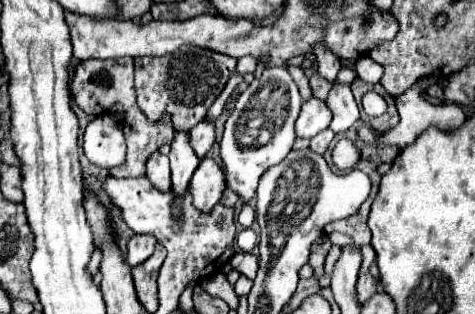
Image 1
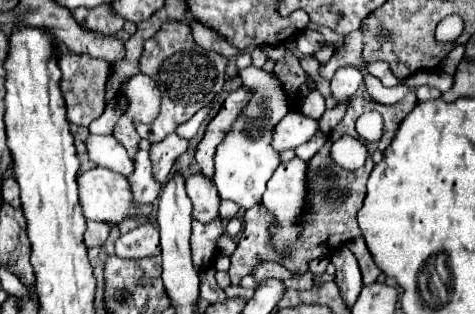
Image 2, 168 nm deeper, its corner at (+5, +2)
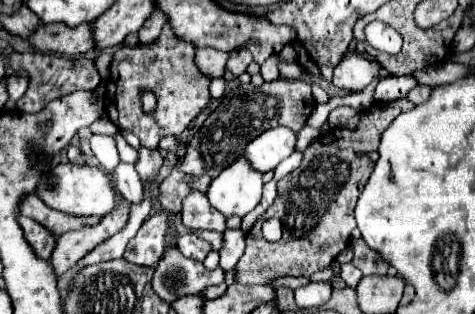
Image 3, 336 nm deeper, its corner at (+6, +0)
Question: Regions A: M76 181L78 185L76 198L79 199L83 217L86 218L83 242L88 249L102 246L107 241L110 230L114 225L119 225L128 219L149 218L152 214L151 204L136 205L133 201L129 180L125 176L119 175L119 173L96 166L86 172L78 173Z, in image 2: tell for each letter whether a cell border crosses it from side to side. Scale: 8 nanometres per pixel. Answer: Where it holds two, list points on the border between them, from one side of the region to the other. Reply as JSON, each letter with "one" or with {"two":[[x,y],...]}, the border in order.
{"A":{"two":[[86,219],[108,222],[112,226]]}}

